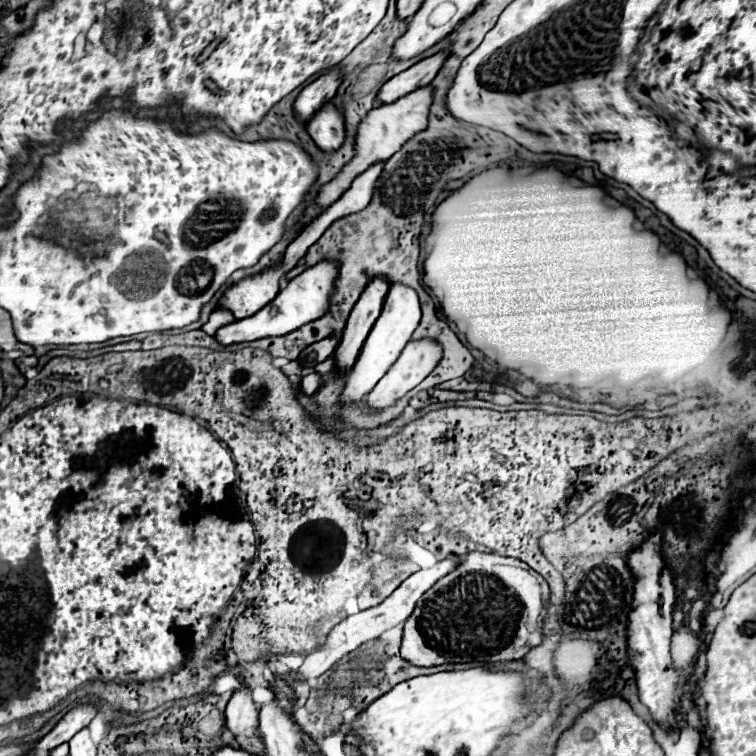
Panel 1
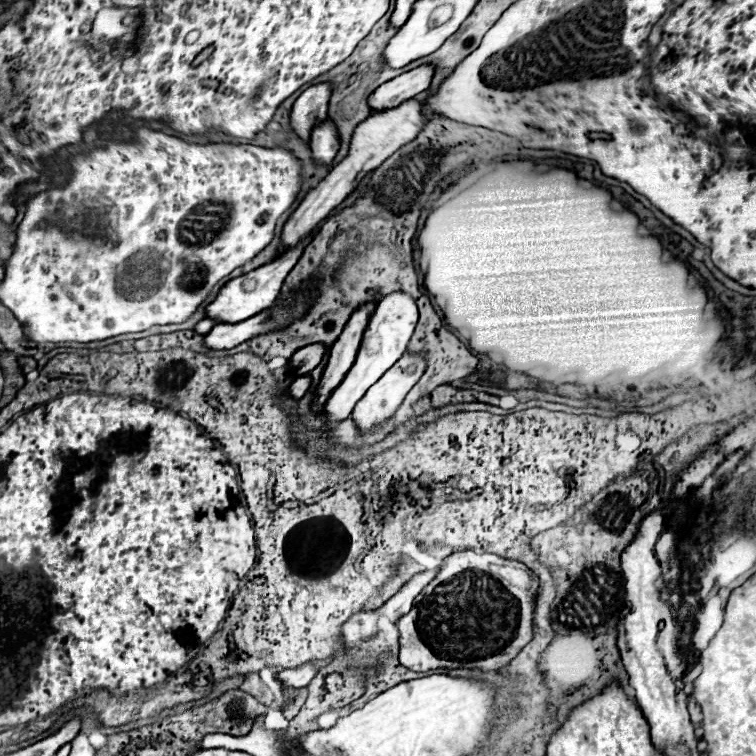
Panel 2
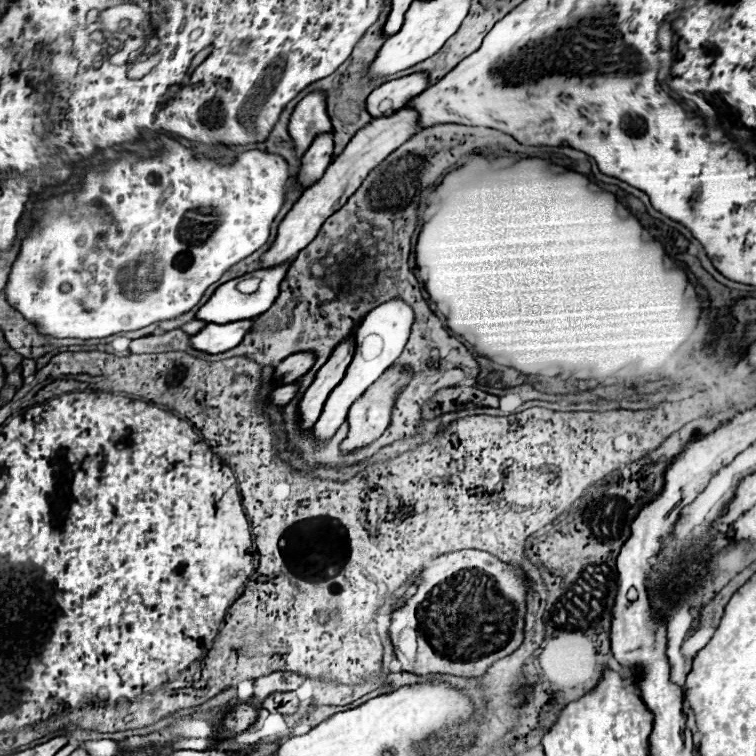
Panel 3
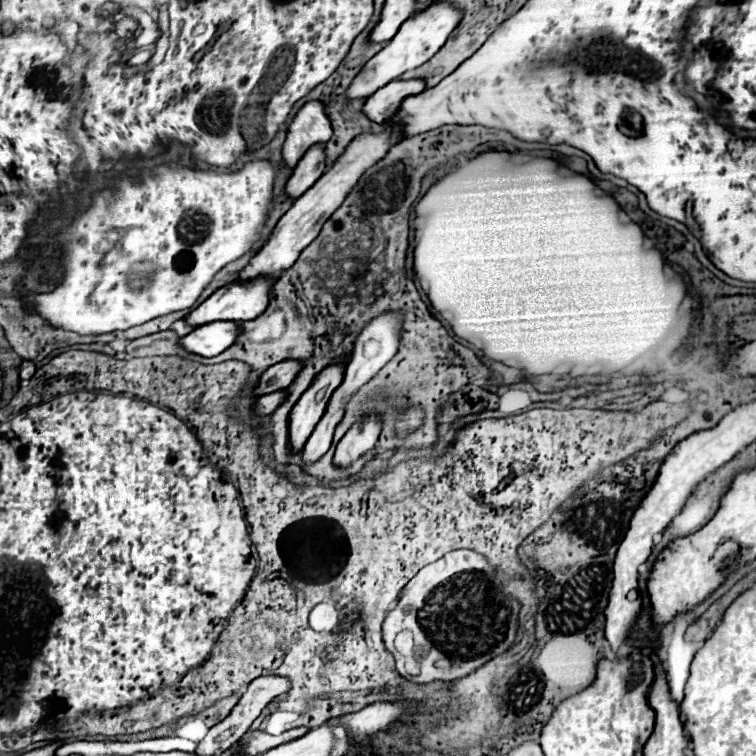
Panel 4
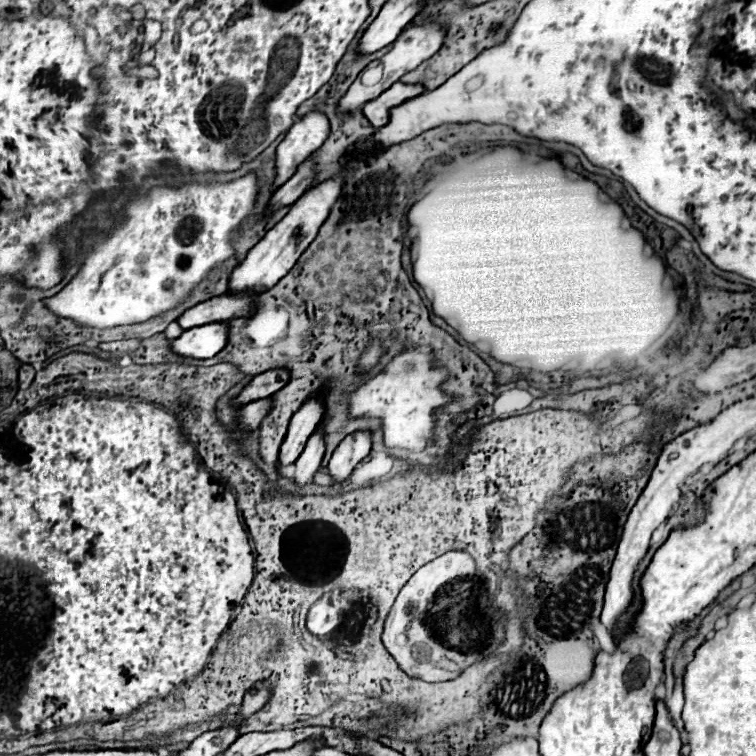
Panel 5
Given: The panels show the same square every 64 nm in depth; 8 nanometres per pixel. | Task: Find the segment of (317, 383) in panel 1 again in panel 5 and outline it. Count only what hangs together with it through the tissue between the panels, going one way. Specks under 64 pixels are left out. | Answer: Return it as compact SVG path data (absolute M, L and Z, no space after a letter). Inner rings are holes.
M260 398L260 402L250 402L240 410L240 428L244 432L252 432L260 426L262 418L272 408L272 398Z

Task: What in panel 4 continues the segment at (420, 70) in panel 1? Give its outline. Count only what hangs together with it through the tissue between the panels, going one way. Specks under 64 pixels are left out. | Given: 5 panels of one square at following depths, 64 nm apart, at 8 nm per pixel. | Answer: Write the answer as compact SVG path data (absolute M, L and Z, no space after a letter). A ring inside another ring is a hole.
M422 78L392 80L392 82L388 82L388 86L382 86L380 90L376 90L376 94L372 94L366 100L364 112L376 124L390 120L396 114L396 110L400 108L404 98L420 94L424 90L426 90L426 84L424 84Z

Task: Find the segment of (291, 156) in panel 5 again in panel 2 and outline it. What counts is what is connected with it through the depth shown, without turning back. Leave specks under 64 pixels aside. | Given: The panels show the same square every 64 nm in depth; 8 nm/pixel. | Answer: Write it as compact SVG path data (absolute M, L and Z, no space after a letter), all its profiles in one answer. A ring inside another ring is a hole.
M322 82L322 84L314 84L314 86L306 88L296 98L296 102L292 106L290 122L292 122L292 128L296 130L296 134L302 140L308 140L310 138L310 130L316 124L320 124L322 120L326 120L330 94L332 94L332 84L330 82Z

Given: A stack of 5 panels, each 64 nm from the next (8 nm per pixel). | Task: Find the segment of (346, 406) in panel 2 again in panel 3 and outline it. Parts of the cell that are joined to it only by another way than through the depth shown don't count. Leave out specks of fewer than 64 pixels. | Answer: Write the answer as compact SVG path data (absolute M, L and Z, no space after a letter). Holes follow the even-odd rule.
M392 298L392 300L376 306L376 310L366 314L366 318L362 320L362 324L356 332L354 360L348 366L344 380L328 396L322 414L320 414L318 422L314 424L314 434L316 434L320 444L334 436L338 426L346 420L350 406L364 394L364 390L372 382L376 382L384 374L384 370L388 370L400 358L400 354L402 354L402 350L410 338L412 322L414 322L414 310L412 310L412 306L406 306L406 302L400 298Z

